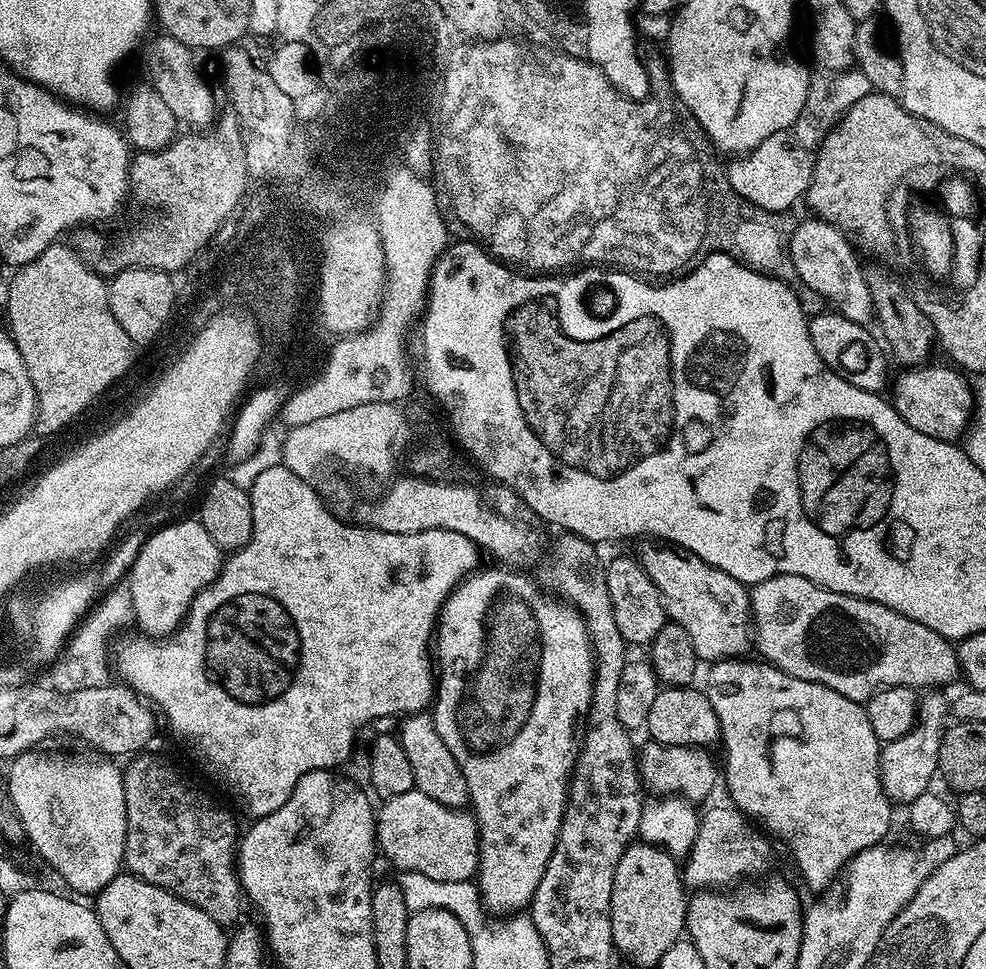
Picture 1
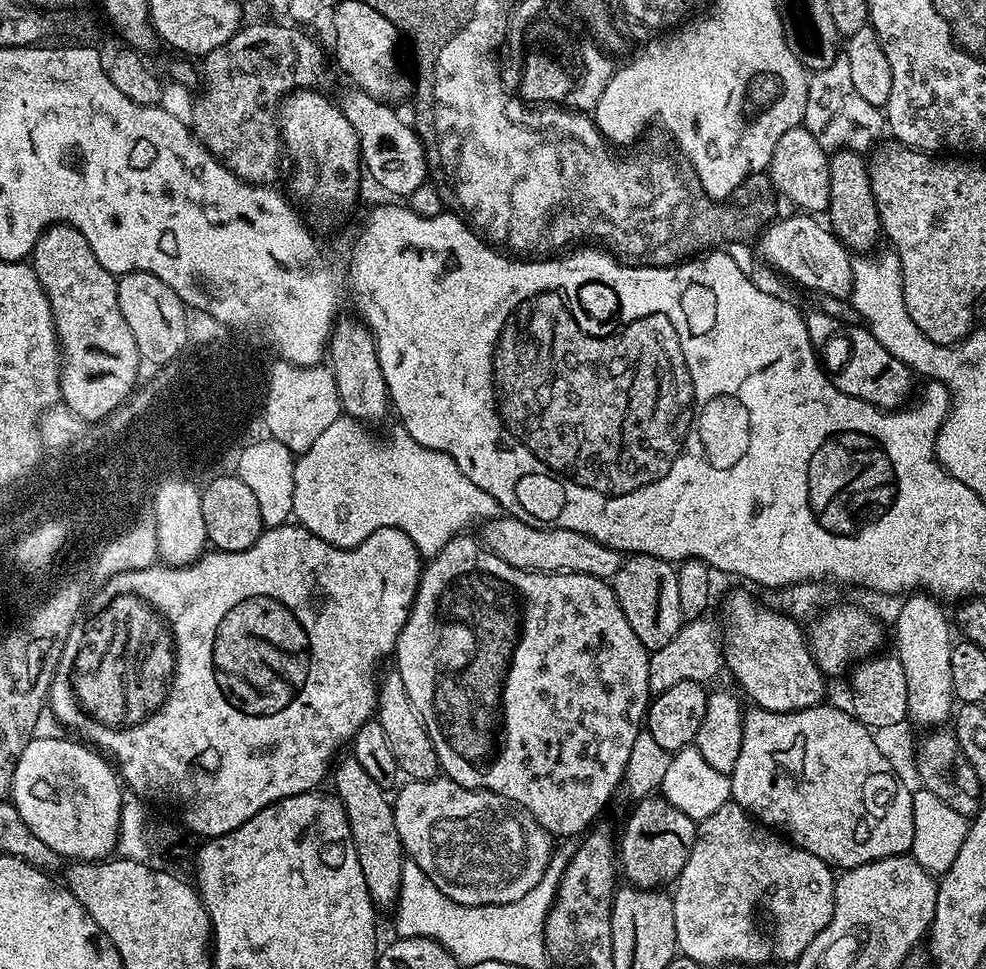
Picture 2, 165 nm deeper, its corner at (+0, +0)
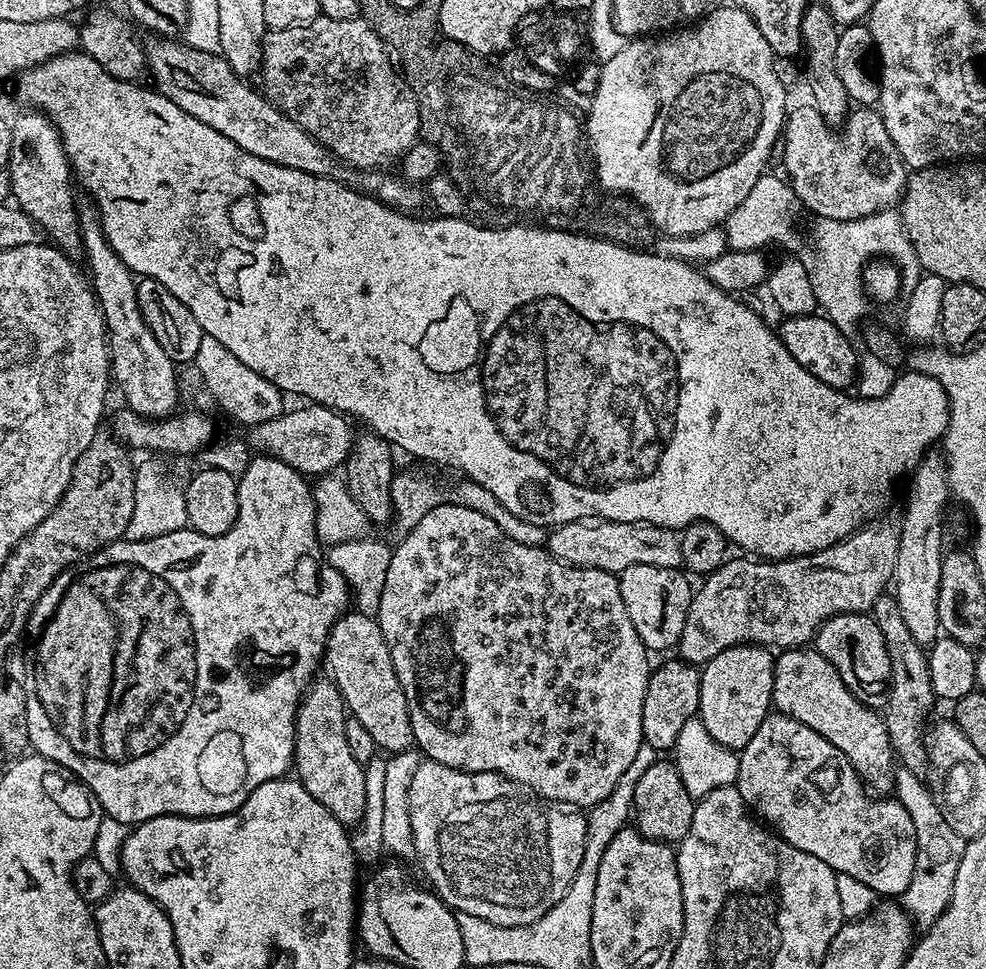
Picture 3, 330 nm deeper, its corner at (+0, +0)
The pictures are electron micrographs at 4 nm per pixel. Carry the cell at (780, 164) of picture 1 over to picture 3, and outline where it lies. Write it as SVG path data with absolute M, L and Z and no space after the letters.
M804 102L801 108L795 108L787 113L784 121L782 172L788 183L792 185L792 193L796 195L797 201L801 205L805 204L813 212L813 217L821 220L853 220L866 218L884 208L899 205L910 169L898 154L890 134L886 134L886 126L882 122L879 111L868 106L853 107L848 113L848 119L837 130L824 121L822 114L818 114L818 110L812 107L811 103Z

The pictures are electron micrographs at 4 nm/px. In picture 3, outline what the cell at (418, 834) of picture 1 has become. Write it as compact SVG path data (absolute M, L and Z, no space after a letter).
M430 758L421 762L410 782L410 826L414 826L415 859L420 860L420 868L428 875L427 883L431 885L436 895L456 912L474 914L474 918L486 918L486 922L494 922L498 926L529 924L542 918L546 910L550 910L558 903L566 894L566 890L570 890L574 882L574 874L578 874L578 866L582 866L588 841L588 821L579 811L553 806L535 794L529 794L521 784L499 776L497 772L463 772L461 768L451 768Z

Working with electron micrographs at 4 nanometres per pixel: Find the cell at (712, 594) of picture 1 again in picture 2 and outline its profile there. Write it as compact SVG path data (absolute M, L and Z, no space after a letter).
M734 592L729 596L724 606L724 620L722 619L724 668L732 671L733 678L740 683L739 691L745 697L748 695L755 707L771 712L797 712L813 708L825 699L826 677L814 662L805 629L793 617L783 611L775 611L763 608L748 592Z

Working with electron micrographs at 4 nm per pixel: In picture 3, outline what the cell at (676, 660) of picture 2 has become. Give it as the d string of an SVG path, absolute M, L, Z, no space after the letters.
M877 519L871 526L865 526L858 529L857 532L852 532L846 539L840 541L839 544L830 546L826 550L812 552L808 556L791 556L788 560L778 560L775 562L769 562L763 558L744 558L748 560L725 559L720 568L716 568L713 572L703 577L702 582L704 582L704 585L701 588L697 587L695 589L692 601L690 602L688 617L686 618L686 626L682 630L682 638L678 645L679 659L687 660L689 664L703 666L710 658L714 658L714 654L722 654L722 650L730 650L730 646L738 646L739 644L763 644L771 646L776 650L798 648L807 645L815 637L816 631L832 616L850 614L851 612L871 613L874 602L889 591L896 574L896 563L898 562L900 530L895 523L891 524L890 521L884 519Z

